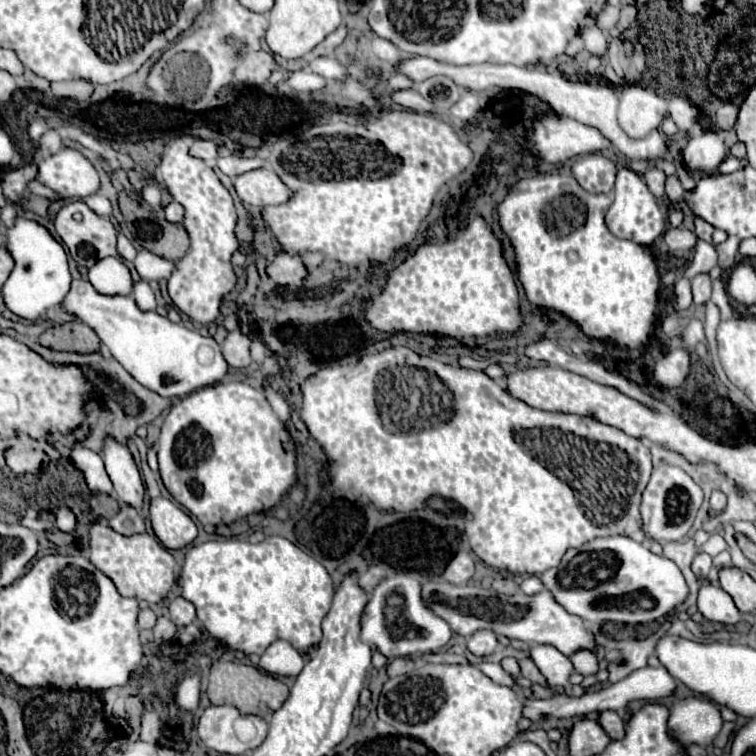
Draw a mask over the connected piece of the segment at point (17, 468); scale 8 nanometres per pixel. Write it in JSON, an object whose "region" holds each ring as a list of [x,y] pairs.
{"region":[[[16,445],[12,449],[6,451],[6,463],[8,467],[16,473],[16,475],[22,475],[26,471],[32,471],[36,473],[42,465],[42,453],[40,451],[34,451],[34,449],[24,449],[22,445]]]}

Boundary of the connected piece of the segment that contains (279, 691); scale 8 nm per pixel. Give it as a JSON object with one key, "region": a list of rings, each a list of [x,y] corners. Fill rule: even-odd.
{"region":[[[218,661],[212,665],[210,677],[208,677],[208,697],[212,705],[232,705],[244,715],[258,715],[258,717],[268,717],[288,697],[288,687],[280,679],[266,675],[258,671],[256,667],[242,665],[242,663],[228,663],[228,661]]]}

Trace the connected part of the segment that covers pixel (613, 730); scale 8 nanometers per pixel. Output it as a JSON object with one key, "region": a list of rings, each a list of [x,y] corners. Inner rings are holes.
{"region":[[[616,711],[600,713],[598,721],[600,721],[600,725],[604,727],[604,731],[606,731],[612,739],[622,739],[622,737],[624,737],[624,733],[626,733],[626,723],[624,723],[624,719],[622,719]]]}

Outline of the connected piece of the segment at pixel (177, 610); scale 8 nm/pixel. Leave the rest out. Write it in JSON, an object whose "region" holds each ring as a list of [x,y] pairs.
{"region":[[[174,597],[168,605],[168,617],[176,627],[184,627],[196,619],[196,609],[184,597]]]}

